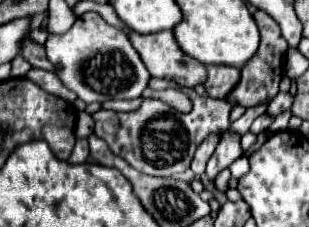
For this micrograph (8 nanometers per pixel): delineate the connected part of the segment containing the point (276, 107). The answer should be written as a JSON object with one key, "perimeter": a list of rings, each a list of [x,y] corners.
{"perimeter":[[[279,92],[279,94],[269,102],[267,112],[269,112],[271,116],[277,116],[277,114],[281,114],[283,110],[289,110],[291,104],[293,104],[293,96],[291,96],[289,92]]]}

